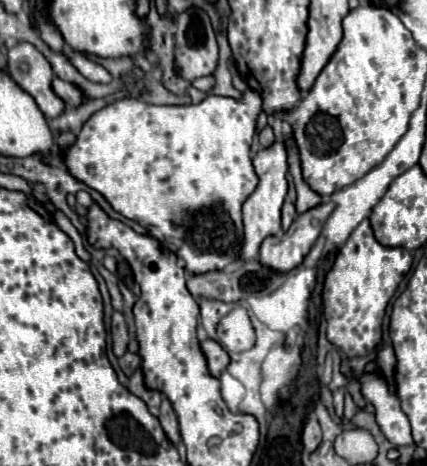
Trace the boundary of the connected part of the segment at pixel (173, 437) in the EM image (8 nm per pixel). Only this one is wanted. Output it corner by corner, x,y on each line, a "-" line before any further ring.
164,398
162,400
162,406
160,406
160,424
168,436
168,440
176,446
180,444
180,432
178,432
178,420
176,420
176,414
172,410
172,404

